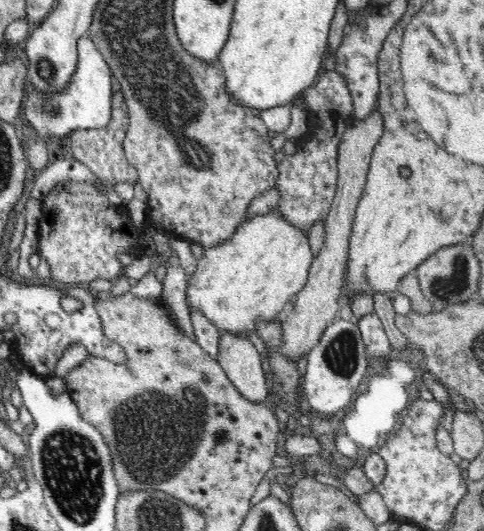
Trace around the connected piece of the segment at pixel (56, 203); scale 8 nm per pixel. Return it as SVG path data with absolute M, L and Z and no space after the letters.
M69 179L43 197L43 203L45 217L41 217L41 225L49 225L49 233L39 237L37 255L45 259L51 273L51 283L59 293L65 291L67 295L71 289L91 287L97 279L119 281L119 277L125 277L121 257L145 257L147 245L143 245L143 235L147 233L147 225L141 229L135 225L131 227L129 209L113 205L95 183Z

